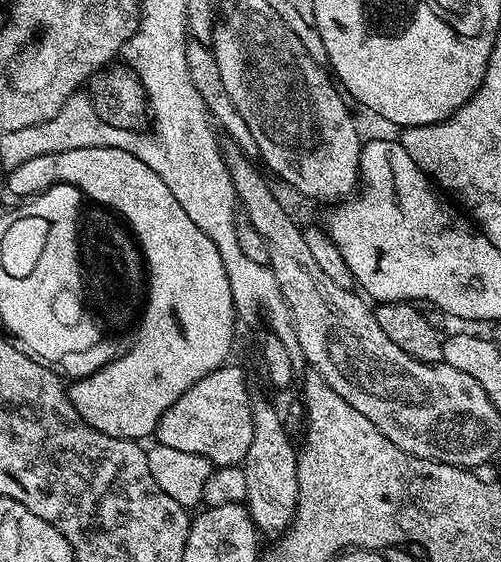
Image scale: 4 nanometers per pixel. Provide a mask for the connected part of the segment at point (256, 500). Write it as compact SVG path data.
M257 397L252 403L254 437L250 440L250 452L242 463L246 472L246 505L257 531L261 535L283 535L296 511L298 500L297 447L292 447L293 435L285 428L275 405Z

